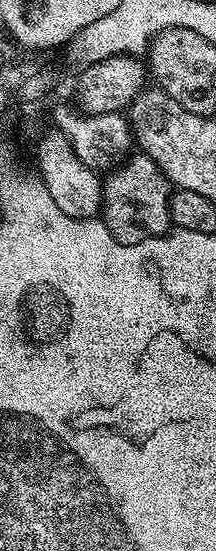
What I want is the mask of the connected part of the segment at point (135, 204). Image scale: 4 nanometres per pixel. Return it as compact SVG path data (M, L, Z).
M142 155L135 156L120 164L114 171L108 172L107 179L105 177L102 182L101 220L107 225L107 230L123 245L141 243L150 237L164 236L172 228L171 182L167 180L161 167L157 167L157 163Z

